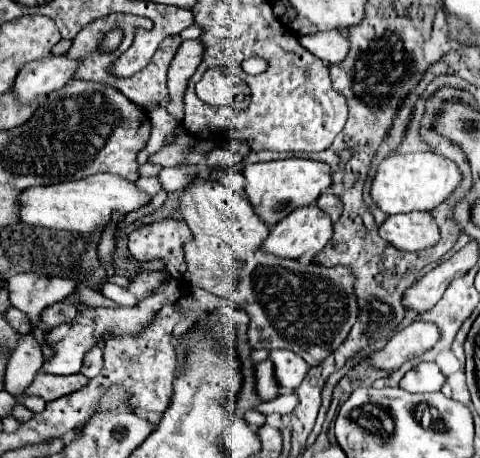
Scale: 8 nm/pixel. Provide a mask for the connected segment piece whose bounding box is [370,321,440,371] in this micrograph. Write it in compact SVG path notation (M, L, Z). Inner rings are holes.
M414 321L410 327L396 333L384 349L370 357L376 369L396 371L406 361L420 357L424 351L432 349L440 341L440 329L430 321Z

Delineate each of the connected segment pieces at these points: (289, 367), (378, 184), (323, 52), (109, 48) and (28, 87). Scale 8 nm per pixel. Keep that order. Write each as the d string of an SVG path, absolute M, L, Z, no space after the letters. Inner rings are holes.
M286 349L270 351L270 361L274 361L274 371L278 385L284 389L296 389L310 371L310 365L296 353Z
M408 153L386 157L372 183L372 197L384 213L412 213L412 211L432 211L440 203L448 201L452 191L460 185L462 173L458 165L440 153Z
M314 33L314 35L300 35L300 45L308 49L312 55L320 57L324 63L342 63L350 51L350 41L344 33Z
M112 29L110 33L104 35L104 41L100 41L100 51L102 53L112 53L118 49L118 45L122 43L124 39L124 33L120 29Z
M48 55L36 61L30 61L20 69L12 91L16 91L18 99L32 101L38 95L48 95L56 89L62 89L72 75L76 73L78 63L64 55Z

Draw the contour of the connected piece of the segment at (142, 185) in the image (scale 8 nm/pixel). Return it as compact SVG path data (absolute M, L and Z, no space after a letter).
M140 177L138 181L136 181L136 185L138 185L138 189L144 189L144 191L148 191L150 195L156 195L162 187L160 187L160 181L156 179L156 177Z

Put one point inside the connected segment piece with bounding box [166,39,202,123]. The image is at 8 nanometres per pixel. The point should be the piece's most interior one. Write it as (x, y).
(189, 55)

